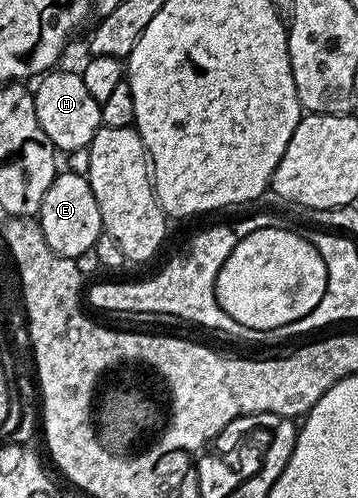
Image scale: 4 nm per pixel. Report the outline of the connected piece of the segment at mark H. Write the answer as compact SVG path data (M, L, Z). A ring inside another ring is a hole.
M50 70L36 81L38 84L33 92L33 101L39 126L43 126L43 134L47 134L54 149L68 154L89 147L97 129L102 127L101 105L98 100L91 98L87 86L83 86L83 78L76 71L57 71Z

